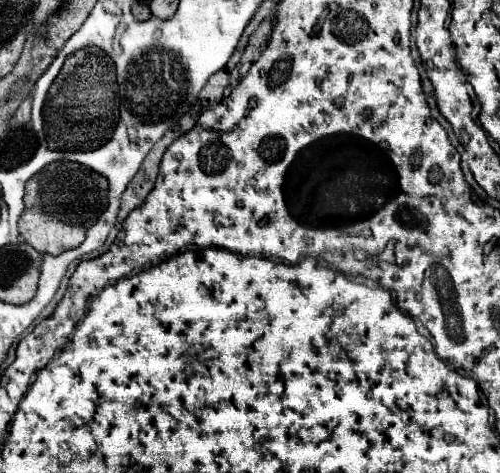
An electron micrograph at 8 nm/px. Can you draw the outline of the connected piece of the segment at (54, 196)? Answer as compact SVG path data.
M57 161L35 173L25 187L25 211L19 217L19 233L39 253L61 255L85 239L85 231L107 205L107 181L85 165Z

